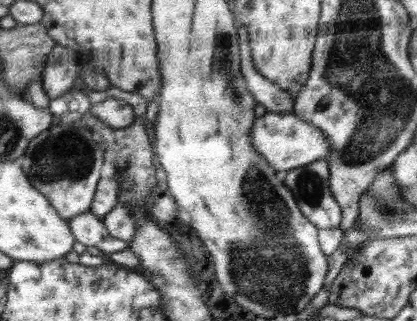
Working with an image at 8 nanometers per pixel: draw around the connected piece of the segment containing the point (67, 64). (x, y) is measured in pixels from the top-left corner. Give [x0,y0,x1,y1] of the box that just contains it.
[42,44,79,99]

